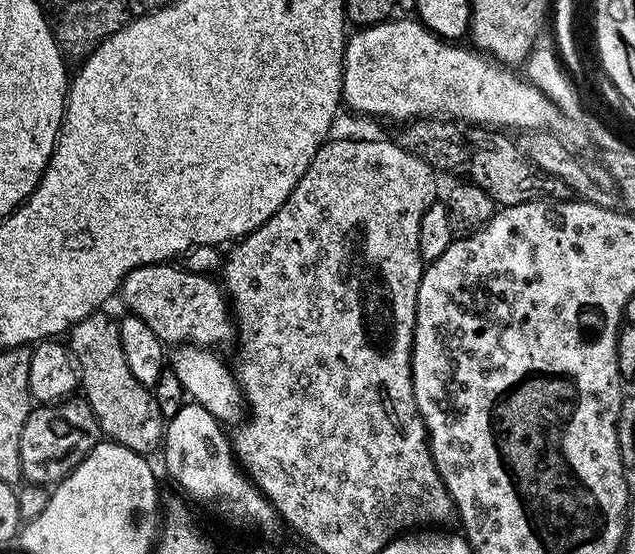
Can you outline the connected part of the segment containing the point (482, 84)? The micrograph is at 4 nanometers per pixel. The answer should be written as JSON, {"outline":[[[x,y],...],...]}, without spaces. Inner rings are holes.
{"outline":[[[416,19],[395,20],[348,34],[341,96],[355,112],[390,117],[396,123],[444,115],[501,131],[553,131],[562,123],[563,116],[555,103],[524,76],[516,77],[512,68],[472,47],[464,49],[464,44],[442,41]]]}

